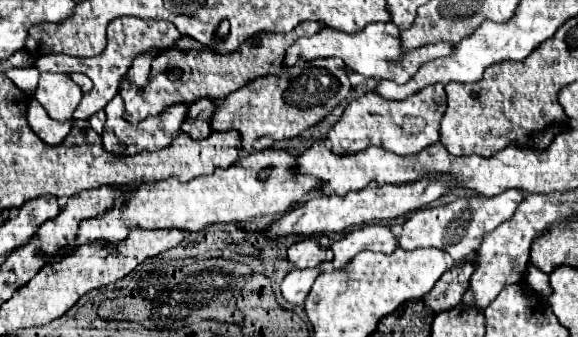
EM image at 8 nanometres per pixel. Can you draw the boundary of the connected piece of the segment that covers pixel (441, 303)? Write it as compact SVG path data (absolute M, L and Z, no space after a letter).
M465 262L453 270L447 270L439 282L433 286L429 294L425 294L423 302L433 310L433 312L445 312L461 302L461 296L469 288L469 278L473 274L475 266L471 262Z

